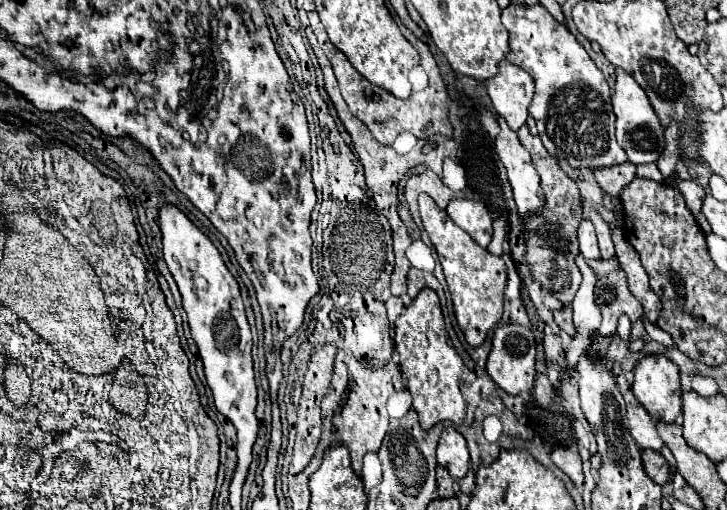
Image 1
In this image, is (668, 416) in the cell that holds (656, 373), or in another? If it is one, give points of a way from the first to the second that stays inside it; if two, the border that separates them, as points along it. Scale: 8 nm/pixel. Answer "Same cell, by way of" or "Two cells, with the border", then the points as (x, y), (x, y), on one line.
Same cell, by way of (658, 395)

